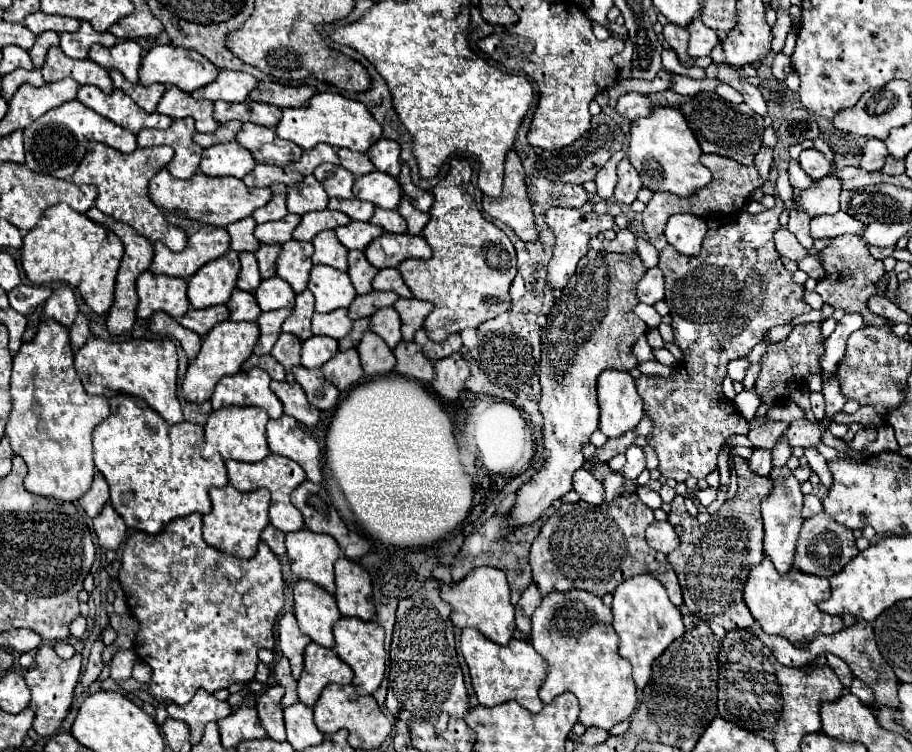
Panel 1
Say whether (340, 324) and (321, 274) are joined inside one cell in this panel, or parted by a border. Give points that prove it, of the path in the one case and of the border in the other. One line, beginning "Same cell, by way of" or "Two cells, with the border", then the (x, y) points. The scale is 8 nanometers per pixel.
Two cells, with the border (315, 312), (324, 314), (330, 313), (330, 311), (334, 311), (334, 309), (347, 308)

